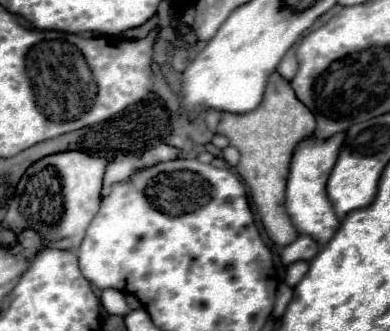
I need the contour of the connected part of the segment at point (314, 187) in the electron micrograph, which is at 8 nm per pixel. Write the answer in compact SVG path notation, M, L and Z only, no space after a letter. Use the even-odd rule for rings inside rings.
M335 134L333 138L327 138L325 142L321 142L317 138L307 138L305 142L301 142L297 146L297 150L293 154L293 162L291 162L285 210L287 210L293 226L297 228L297 232L311 236L317 244L327 244L331 240L331 236L335 234L335 230L339 228L339 218L337 218L337 214L333 214L333 206L327 198L325 184L335 166L341 142L343 142L343 134Z

